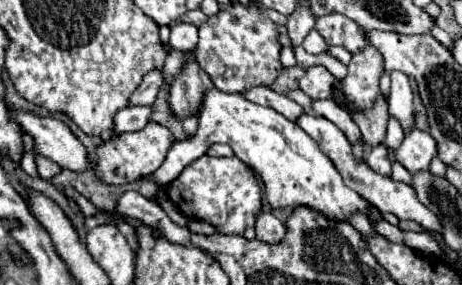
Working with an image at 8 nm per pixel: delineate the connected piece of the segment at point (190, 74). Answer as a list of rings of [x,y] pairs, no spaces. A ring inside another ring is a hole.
[[[197,61],[187,63],[181,75],[169,87],[169,107],[173,115],[177,115],[181,121],[189,115],[197,115],[205,93],[213,87],[213,81],[209,81],[209,75],[197,65]]]

